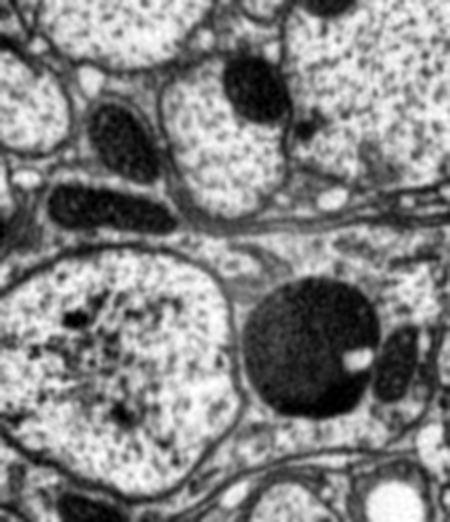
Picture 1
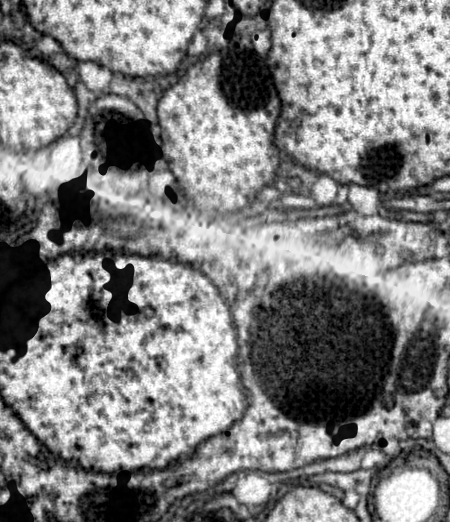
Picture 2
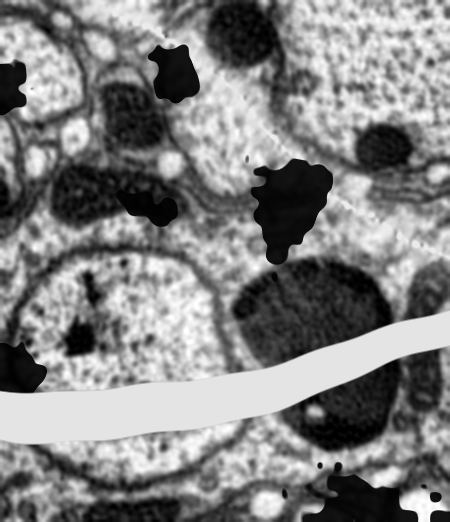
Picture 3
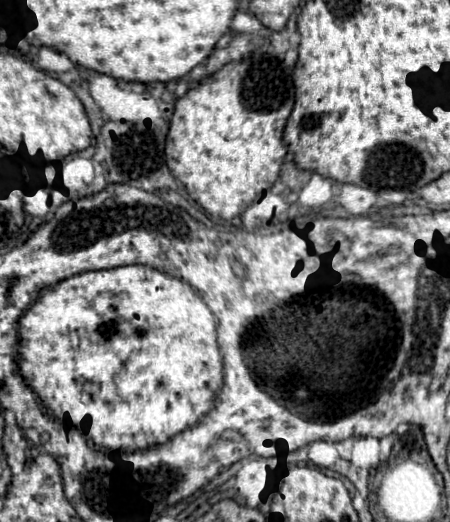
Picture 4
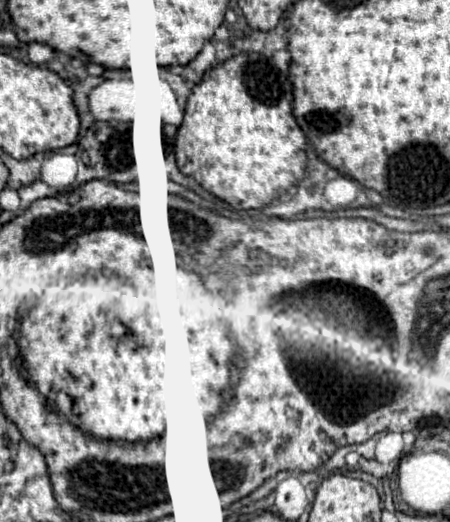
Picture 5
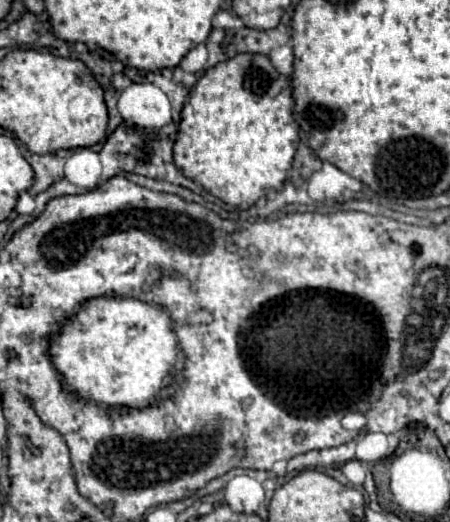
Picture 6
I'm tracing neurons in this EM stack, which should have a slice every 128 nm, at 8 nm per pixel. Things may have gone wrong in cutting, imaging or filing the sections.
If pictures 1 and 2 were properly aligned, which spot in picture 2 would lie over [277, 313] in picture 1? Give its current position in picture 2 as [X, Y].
[279, 307]

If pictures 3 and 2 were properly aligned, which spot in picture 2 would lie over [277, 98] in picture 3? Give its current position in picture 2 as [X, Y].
[280, 135]

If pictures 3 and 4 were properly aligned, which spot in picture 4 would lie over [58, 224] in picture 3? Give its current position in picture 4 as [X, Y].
[57, 245]

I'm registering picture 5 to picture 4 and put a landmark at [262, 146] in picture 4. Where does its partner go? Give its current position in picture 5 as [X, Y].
[275, 142]

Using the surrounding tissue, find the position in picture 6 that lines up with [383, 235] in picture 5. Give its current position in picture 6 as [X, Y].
[370, 229]

